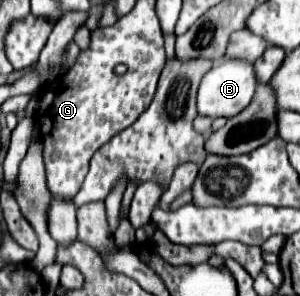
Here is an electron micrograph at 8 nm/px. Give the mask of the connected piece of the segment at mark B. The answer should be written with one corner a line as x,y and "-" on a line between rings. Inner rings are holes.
224,60
220,64
216,64
212,68
212,72
208,72
200,84
198,90
198,114
200,116
210,116
210,118
218,118
218,116
236,116
238,112
242,112
256,90
256,74
254,74
254,66
244,62
244,60

